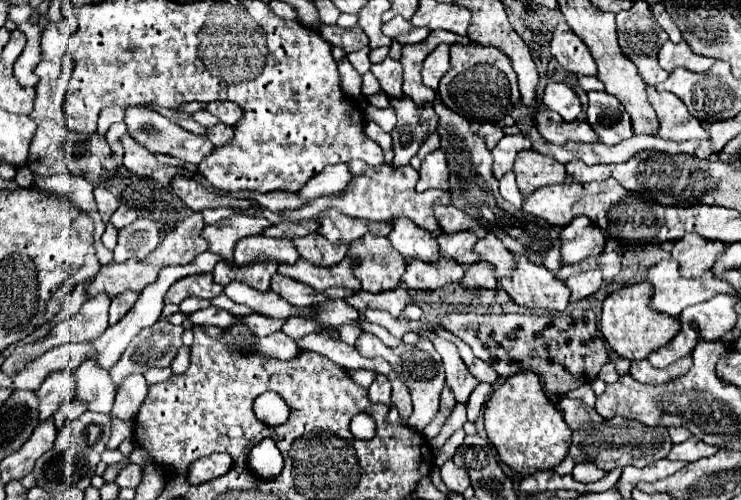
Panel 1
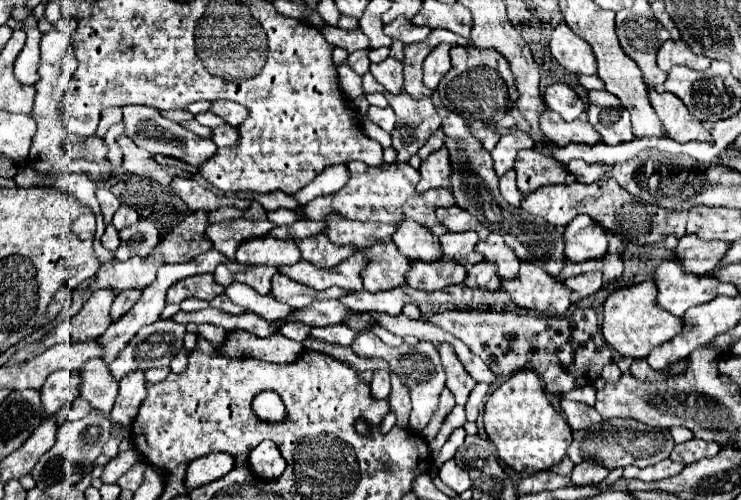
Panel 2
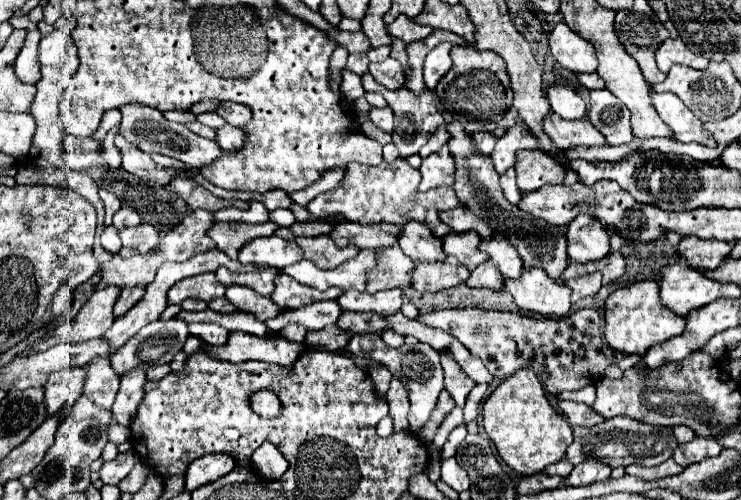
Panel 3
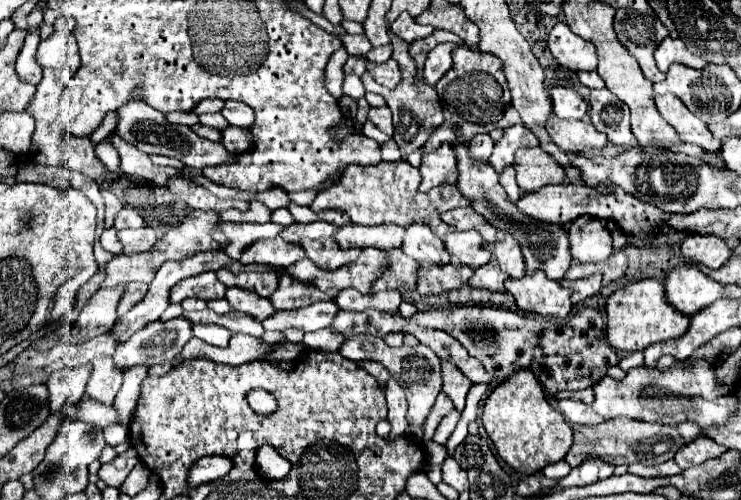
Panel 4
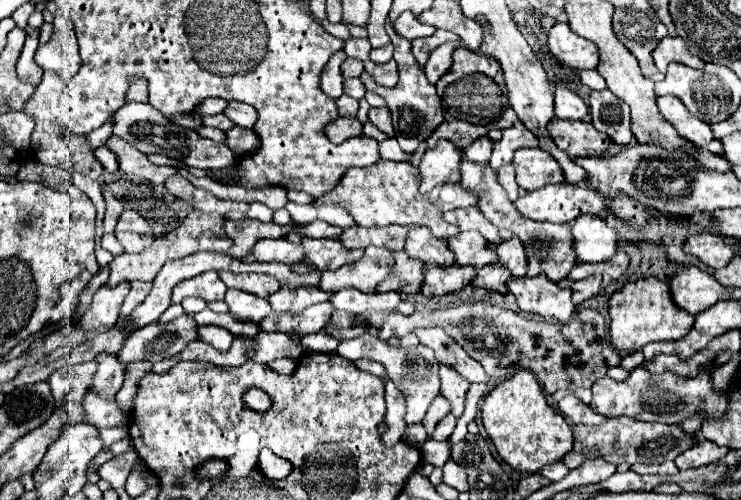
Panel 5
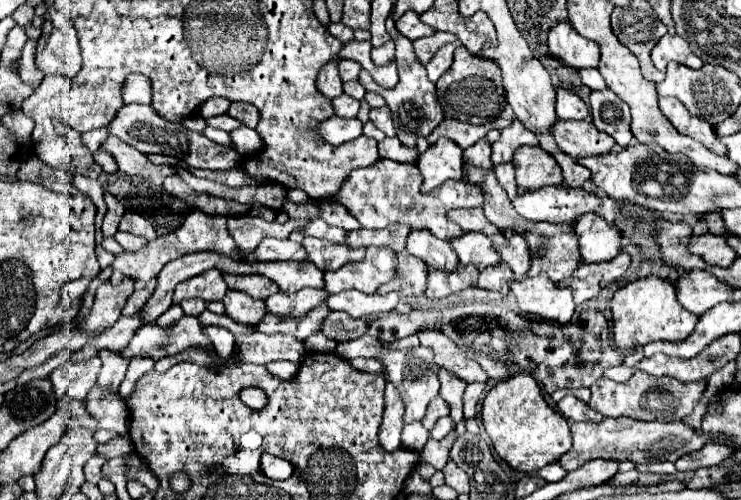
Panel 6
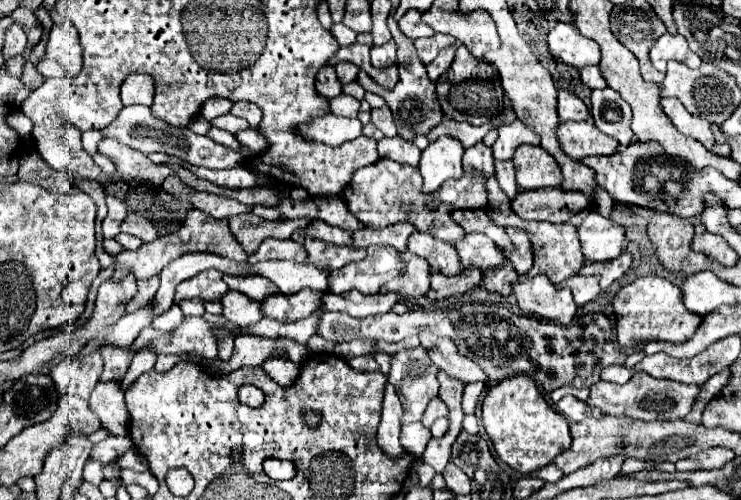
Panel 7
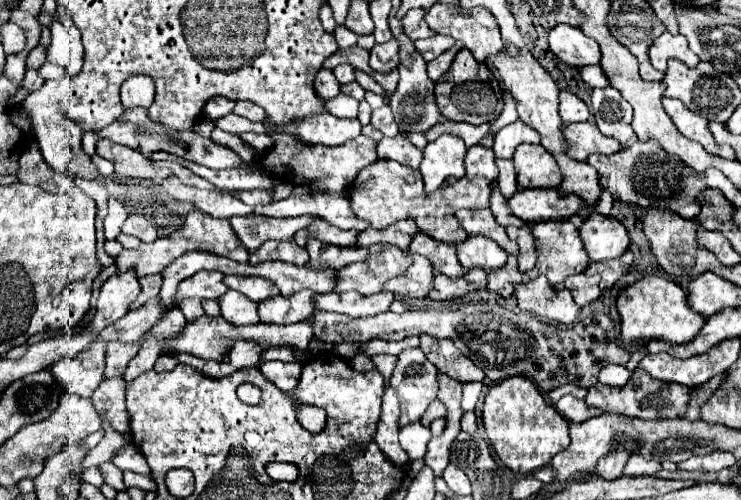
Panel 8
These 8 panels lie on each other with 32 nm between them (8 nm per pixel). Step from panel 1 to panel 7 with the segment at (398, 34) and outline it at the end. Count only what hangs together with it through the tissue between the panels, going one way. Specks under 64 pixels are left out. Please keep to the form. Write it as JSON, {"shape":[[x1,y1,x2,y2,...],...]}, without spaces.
{"shape":[[408,10,408,12,398,20,398,26,400,26,402,34,408,36,410,40,428,38,428,36,434,34,434,30,420,20,420,12,414,12,414,10]]}

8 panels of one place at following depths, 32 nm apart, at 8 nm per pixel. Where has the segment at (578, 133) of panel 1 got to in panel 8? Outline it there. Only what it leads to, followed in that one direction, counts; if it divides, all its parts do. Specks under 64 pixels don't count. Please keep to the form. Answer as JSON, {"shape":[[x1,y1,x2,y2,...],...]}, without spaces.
{"shape":[[572,122,562,126,564,144,572,160,586,160,590,154,614,154,620,144,606,138,594,122]]}

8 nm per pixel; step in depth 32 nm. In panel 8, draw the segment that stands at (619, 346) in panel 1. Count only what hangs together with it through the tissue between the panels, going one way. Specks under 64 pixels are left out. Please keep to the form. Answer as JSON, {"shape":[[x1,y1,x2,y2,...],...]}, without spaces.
{"shape":[[644,276,622,288,616,298,616,310,620,314,620,342,624,346,650,340,684,344,700,332,706,320,704,316,698,316,698,312,690,310,686,304,686,294,680,286,662,276]]}

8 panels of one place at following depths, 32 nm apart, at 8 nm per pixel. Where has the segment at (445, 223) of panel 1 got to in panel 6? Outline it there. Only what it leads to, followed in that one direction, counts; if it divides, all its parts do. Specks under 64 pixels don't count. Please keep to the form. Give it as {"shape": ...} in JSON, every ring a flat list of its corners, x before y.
{"shape":[[466,208,466,210,450,210,448,214,450,222,456,222,464,232,476,230,476,232,484,232,488,228,488,220,482,214,480,208]]}

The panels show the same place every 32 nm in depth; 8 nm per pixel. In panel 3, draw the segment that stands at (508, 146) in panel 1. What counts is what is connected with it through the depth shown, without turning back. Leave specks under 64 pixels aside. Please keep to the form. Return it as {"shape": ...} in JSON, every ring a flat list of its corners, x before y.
{"shape":[[516,124,502,138,498,138,496,148,490,154,490,158,494,162,494,168,496,168,498,174,504,174,508,168,514,166,516,152,520,148,538,148,538,140,528,130,524,130,522,126]]}

